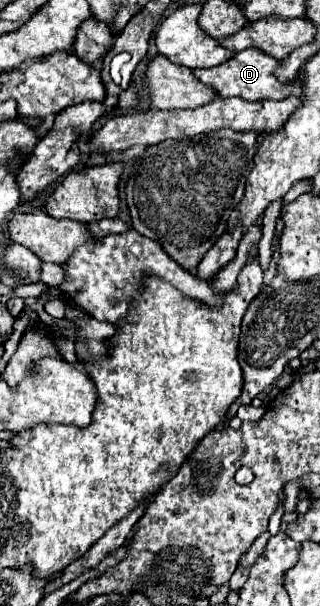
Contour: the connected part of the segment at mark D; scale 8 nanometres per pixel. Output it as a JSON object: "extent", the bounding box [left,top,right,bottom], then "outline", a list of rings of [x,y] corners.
{"extent":[195,49,303,101],"outline":[[[245,49],[241,53],[235,53],[229,61],[225,61],[223,65],[219,67],[209,67],[209,69],[197,69],[195,75],[211,85],[217,95],[221,97],[243,97],[243,99],[249,99],[249,101],[261,101],[261,99],[287,99],[289,95],[293,95],[297,89],[303,87],[303,81],[301,81],[301,71],[297,73],[297,77],[293,77],[293,81],[279,81],[275,77],[275,71],[277,67],[281,65],[279,59],[275,57],[269,57],[267,53],[263,53],[261,49]]]}

